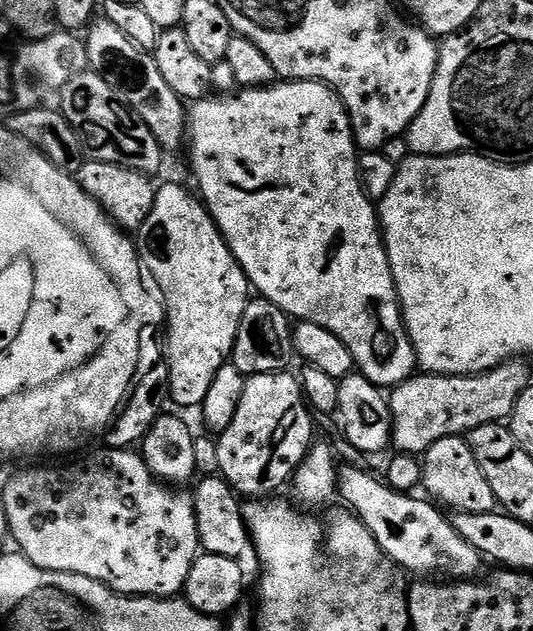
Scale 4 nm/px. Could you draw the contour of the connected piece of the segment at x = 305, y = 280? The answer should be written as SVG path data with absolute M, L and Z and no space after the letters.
M286 80L275 85L244 87L235 95L209 95L191 106L188 113L186 145L189 150L192 148L192 173L200 184L199 196L216 221L234 259L238 259L242 271L247 275L249 286L297 322L318 323L318 327L334 331L334 335L338 335L338 339L346 343L355 368L366 379L370 379L370 383L381 387L395 387L413 376L418 369L416 352L404 326L404 312L400 310L398 291L384 246L384 235L380 232L378 209L364 189L364 184L360 182L358 146L352 135L352 121L348 118L348 109L340 96L329 85L320 81Z

